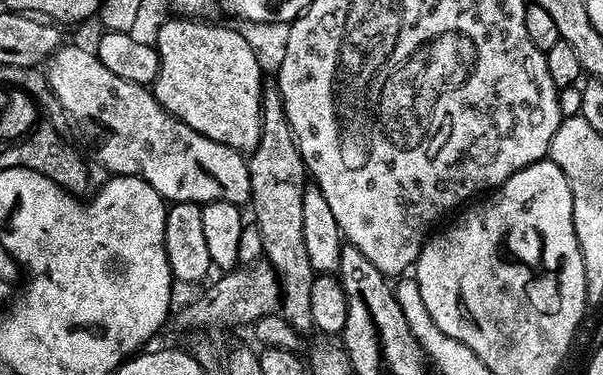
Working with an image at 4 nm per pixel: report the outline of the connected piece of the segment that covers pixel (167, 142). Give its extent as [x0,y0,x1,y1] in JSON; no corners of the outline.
[45,45,251,205]

